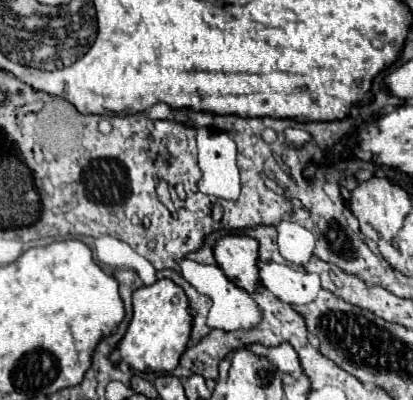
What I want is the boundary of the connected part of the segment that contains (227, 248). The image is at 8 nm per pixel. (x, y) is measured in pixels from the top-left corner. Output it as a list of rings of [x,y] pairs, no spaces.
[[[222,236],[214,246],[214,258],[224,274],[246,292],[256,292],[258,276],[258,240],[250,236]]]

